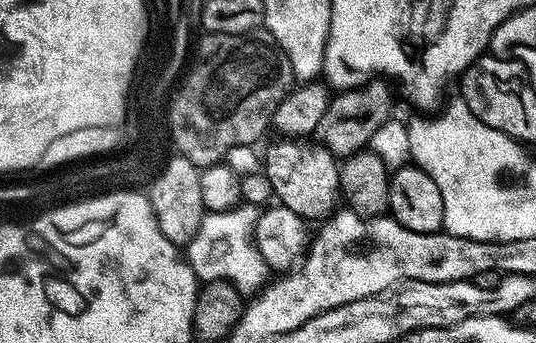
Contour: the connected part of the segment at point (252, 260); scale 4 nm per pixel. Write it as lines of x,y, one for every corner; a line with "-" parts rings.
246,204
234,206
232,210
204,213
197,232
185,247
187,263
200,283
224,281
231,283
236,290
246,292
254,291
268,281
269,265
255,245
255,222
260,213
260,207

